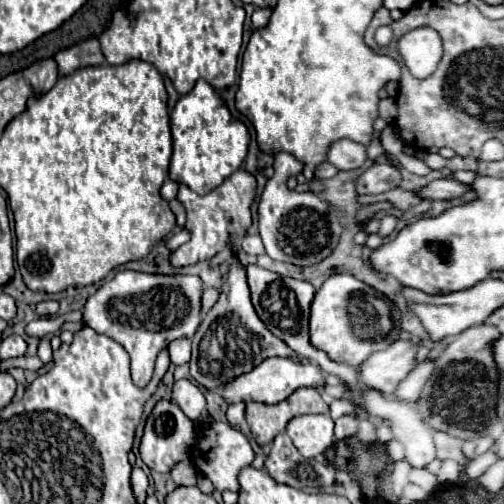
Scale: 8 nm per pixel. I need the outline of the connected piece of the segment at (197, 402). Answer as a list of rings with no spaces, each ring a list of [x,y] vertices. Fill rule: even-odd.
[[[189,379],[175,381],[171,397],[189,419],[193,419],[193,421],[201,419],[201,415],[205,411],[205,397],[203,397],[201,389],[197,385],[193,385]]]

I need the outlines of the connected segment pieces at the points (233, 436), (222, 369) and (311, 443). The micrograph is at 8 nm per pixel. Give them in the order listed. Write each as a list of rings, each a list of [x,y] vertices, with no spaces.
[[[213,421],[211,425],[199,427],[199,441],[193,449],[193,465],[199,469],[199,473],[203,473],[207,479],[211,479],[211,483],[215,485],[217,491],[239,491],[239,473],[243,467],[251,465],[255,453],[247,441],[247,437],[237,431],[235,427],[231,427],[229,423],[217,423]]]
[[[231,265],[227,269],[227,279],[221,287],[221,297],[213,305],[213,309],[203,317],[203,323],[191,341],[193,341],[193,353],[189,361],[191,379],[195,379],[201,387],[209,391],[221,389],[225,381],[233,381],[233,377],[249,373],[249,369],[257,367],[261,361],[269,357],[279,355],[297,359],[297,355],[273,333],[269,333],[269,329],[257,317],[249,299],[245,269],[239,265]]]
[[[327,413],[293,417],[285,431],[299,453],[307,459],[325,453],[335,443],[333,419]]]

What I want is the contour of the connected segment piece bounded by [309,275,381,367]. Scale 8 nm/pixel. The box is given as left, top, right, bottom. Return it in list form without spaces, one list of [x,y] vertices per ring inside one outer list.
[[[333,275],[333,277],[329,277],[321,285],[321,289],[315,293],[315,299],[311,303],[309,329],[311,329],[311,343],[317,349],[325,351],[337,363],[345,363],[345,365],[351,365],[351,367],[359,367],[361,361],[365,361],[365,357],[369,357],[369,353],[379,351],[381,345],[375,343],[375,341],[357,339],[353,335],[351,321],[349,321],[349,311],[347,311],[351,291],[371,291],[371,289],[369,289],[367,283],[359,281],[353,275]]]

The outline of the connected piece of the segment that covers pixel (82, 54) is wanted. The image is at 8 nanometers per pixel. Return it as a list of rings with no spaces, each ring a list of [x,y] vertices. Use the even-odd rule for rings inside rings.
[[[87,39],[83,43],[77,43],[69,49],[59,51],[55,55],[55,61],[59,67],[59,75],[69,75],[69,73],[89,67],[89,65],[101,65],[101,63],[105,63],[105,57],[99,49],[99,41]]]

